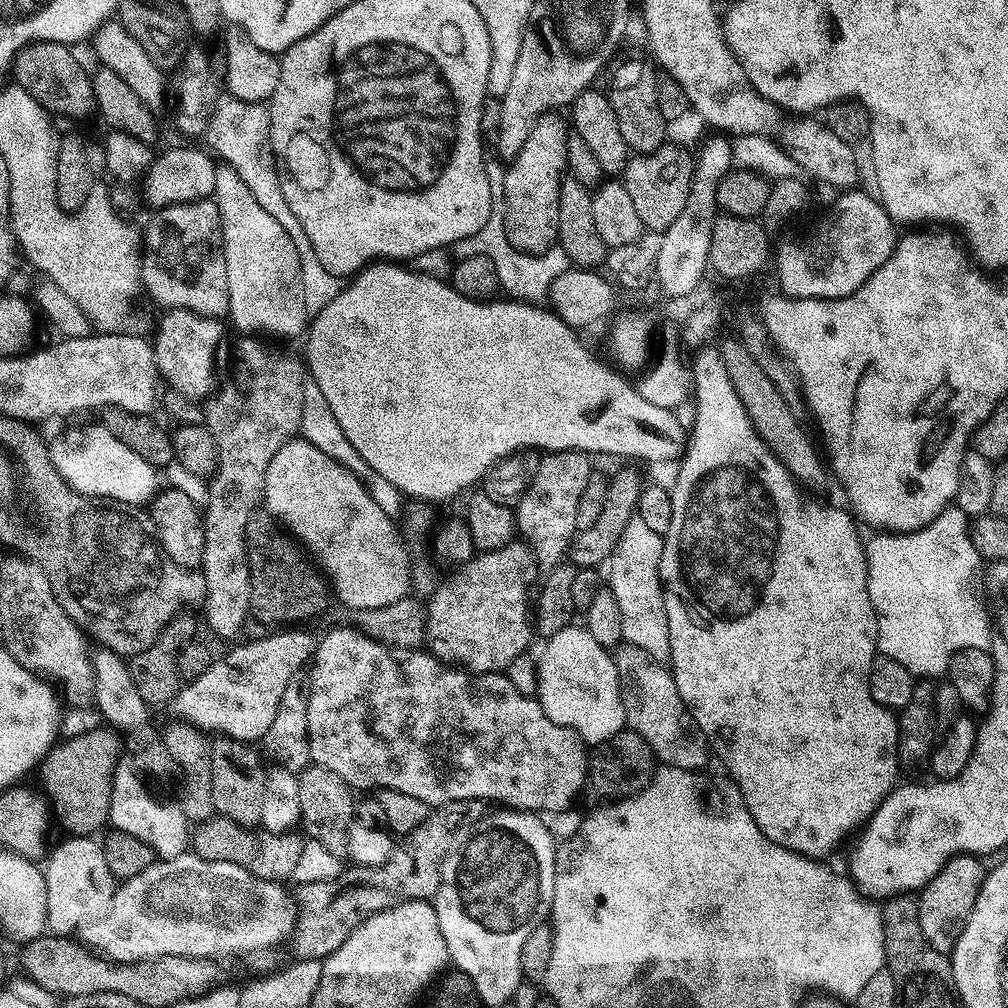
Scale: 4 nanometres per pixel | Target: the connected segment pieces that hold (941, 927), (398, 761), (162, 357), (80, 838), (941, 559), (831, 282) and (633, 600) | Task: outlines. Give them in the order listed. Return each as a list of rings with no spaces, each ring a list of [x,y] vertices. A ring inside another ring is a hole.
[[[972,854],[952,856],[934,874],[934,878],[930,878],[930,882],[919,889],[918,918],[924,940],[934,950],[948,954],[958,942],[958,938],[970,918],[970,910],[974,910],[978,890],[982,890],[986,867],[984,868],[984,864],[980,860],[983,859]]]
[[[354,626],[334,628],[324,637],[321,635],[310,661],[311,668],[312,672],[310,671],[308,676],[308,741],[312,755],[311,763],[338,774],[352,790],[368,788],[373,784],[373,789],[390,788],[401,791],[402,794],[410,794],[429,806],[453,804],[459,800],[497,800],[500,803],[497,805],[507,806],[512,810],[545,814],[544,812],[560,812],[563,808],[570,807],[572,799],[586,788],[590,756],[589,753],[588,756],[584,753],[584,740],[576,735],[574,729],[552,722],[536,698],[518,694],[518,690],[510,686],[507,675],[499,672],[477,674],[467,670],[445,670],[442,661],[427,650],[394,648],[390,644],[379,644],[377,640],[371,640]]]
[[[174,308],[165,311],[163,315],[164,317],[158,320],[158,327],[154,332],[156,368],[166,381],[167,387],[169,384],[178,395],[185,396],[185,401],[207,401],[218,388],[216,351],[224,340],[224,328],[220,325],[223,323],[215,316],[199,316],[197,312],[185,308]]]
[[[78,834],[60,845],[44,873],[47,882],[48,927],[53,935],[69,935],[71,928],[85,920],[103,921],[116,908],[118,881],[106,863],[103,843],[95,837]]]
[[[949,506],[941,510],[935,518],[929,524],[927,524],[924,528],[919,528],[917,532],[897,532],[895,534],[872,534],[872,537],[867,537],[866,543],[864,544],[864,560],[868,563],[868,597],[870,598],[870,602],[872,603],[872,615],[874,617],[874,639],[876,641],[876,647],[878,649],[879,655],[889,656],[890,658],[894,658],[894,662],[898,662],[902,666],[906,668],[908,673],[913,676],[913,678],[920,678],[920,676],[938,676],[937,678],[943,677],[945,673],[948,671],[948,662],[945,656],[945,653],[940,653],[940,648],[936,644],[952,644],[951,646],[955,646],[956,648],[982,648],[987,649],[989,645],[993,643],[994,640],[994,624],[990,619],[988,621],[988,612],[984,609],[984,604],[980,601],[980,596],[976,593],[976,580],[978,584],[978,574],[976,578],[976,571],[978,573],[982,568],[982,559],[980,558],[978,552],[974,548],[974,544],[971,542],[971,538],[969,536],[969,529],[966,527],[966,515],[963,510],[955,507]]]
[[[844,190],[839,193],[836,205],[828,216],[828,221],[809,238],[805,244],[788,244],[780,252],[776,260],[776,276],[780,279],[781,289],[786,290],[787,295],[793,298],[805,300],[837,300],[846,298],[858,290],[890,258],[890,254],[896,249],[898,228],[885,210],[883,204],[875,195],[867,196],[857,190]]]
[[[632,518],[622,530],[616,548],[607,559],[606,569],[608,568],[607,587],[618,602],[623,639],[646,650],[646,654],[650,654],[650,658],[660,664],[667,665],[672,655],[670,630],[664,609],[664,586],[660,582],[660,559],[663,549],[663,535],[650,530],[650,526],[646,526],[646,522],[639,518]]]

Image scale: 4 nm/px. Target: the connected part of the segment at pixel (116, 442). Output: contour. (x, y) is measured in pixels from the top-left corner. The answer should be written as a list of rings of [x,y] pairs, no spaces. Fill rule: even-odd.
[[[111,427],[109,429],[92,428],[85,436],[72,436],[69,440],[52,440],[50,449],[58,474],[73,491],[80,492],[84,496],[101,496],[106,501],[115,502],[120,506],[128,506],[124,504],[145,503],[147,505],[157,495],[156,476],[158,476],[158,470],[153,464],[146,462],[146,458],[142,458],[142,454],[134,454],[134,450],[130,450],[130,446],[126,446],[126,442],[117,438]]]

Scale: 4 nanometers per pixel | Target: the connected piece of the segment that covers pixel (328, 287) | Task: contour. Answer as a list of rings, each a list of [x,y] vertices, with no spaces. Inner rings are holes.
[[[228,98],[225,101],[224,108],[232,112],[232,117],[222,121],[213,130],[212,136],[216,141],[213,142],[211,151],[217,157],[222,156],[220,158],[237,172],[242,181],[246,182],[247,187],[254,194],[255,201],[286,230],[287,234],[290,234],[290,239],[298,250],[298,261],[301,262],[301,280],[306,310],[310,314],[318,313],[326,306],[330,306],[334,298],[338,298],[345,281],[339,276],[330,274],[330,270],[326,270],[326,266],[318,262],[314,254],[314,246],[310,246],[310,238],[306,238],[306,230],[302,230],[302,225],[298,223],[298,218],[294,218],[294,213],[282,194],[280,171],[276,169],[272,144],[267,140],[270,134],[267,107],[263,103],[251,104],[245,100]]]

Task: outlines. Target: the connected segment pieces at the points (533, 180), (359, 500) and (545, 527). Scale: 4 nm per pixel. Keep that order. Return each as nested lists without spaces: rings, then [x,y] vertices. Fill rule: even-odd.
[[[555,111],[545,112],[536,119],[532,125],[526,142],[522,142],[522,150],[507,165],[508,173],[504,176],[504,236],[511,247],[519,252],[535,254],[544,252],[547,248],[557,243],[556,231],[558,230],[558,194],[560,182],[568,166],[566,146],[570,135],[569,125]]]
[[[293,438],[282,445],[274,458],[270,458],[270,466],[266,470],[263,505],[315,557],[334,589],[335,599],[337,596],[346,607],[374,610],[390,606],[409,595],[410,563],[408,552],[400,541],[400,532],[396,529],[397,521],[388,516],[378,502],[374,502],[367,486],[353,472],[330,458],[330,454],[318,450],[318,446],[303,438]]]
[[[558,452],[548,454],[540,461],[536,476],[520,503],[514,509],[516,526],[523,543],[532,552],[533,561],[547,570],[565,559],[569,544],[576,535],[578,498],[586,490],[586,482],[594,475],[594,468],[582,452]]]

